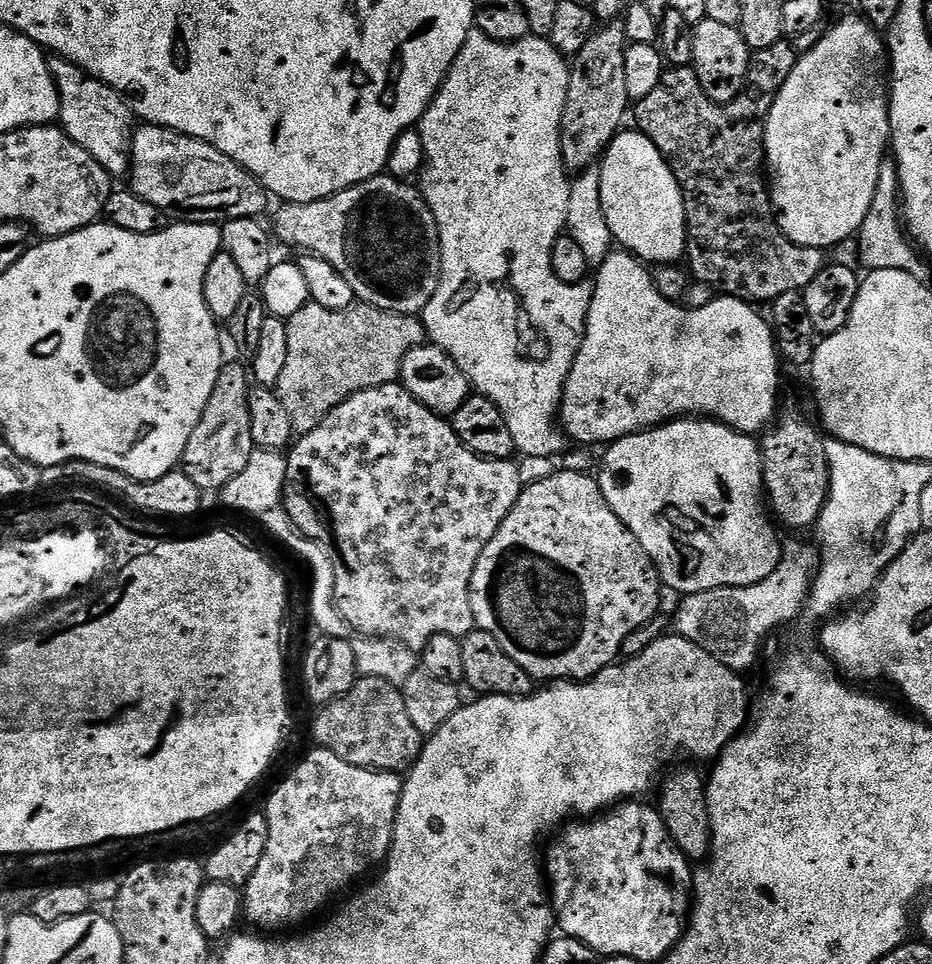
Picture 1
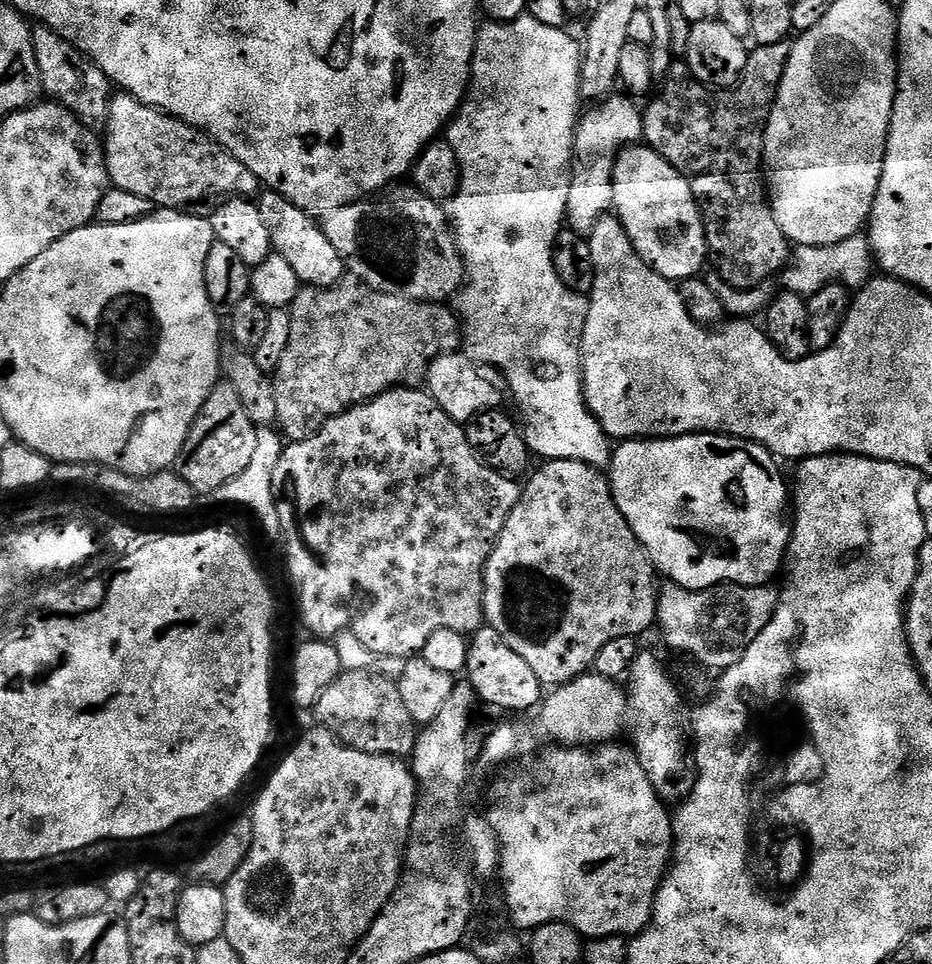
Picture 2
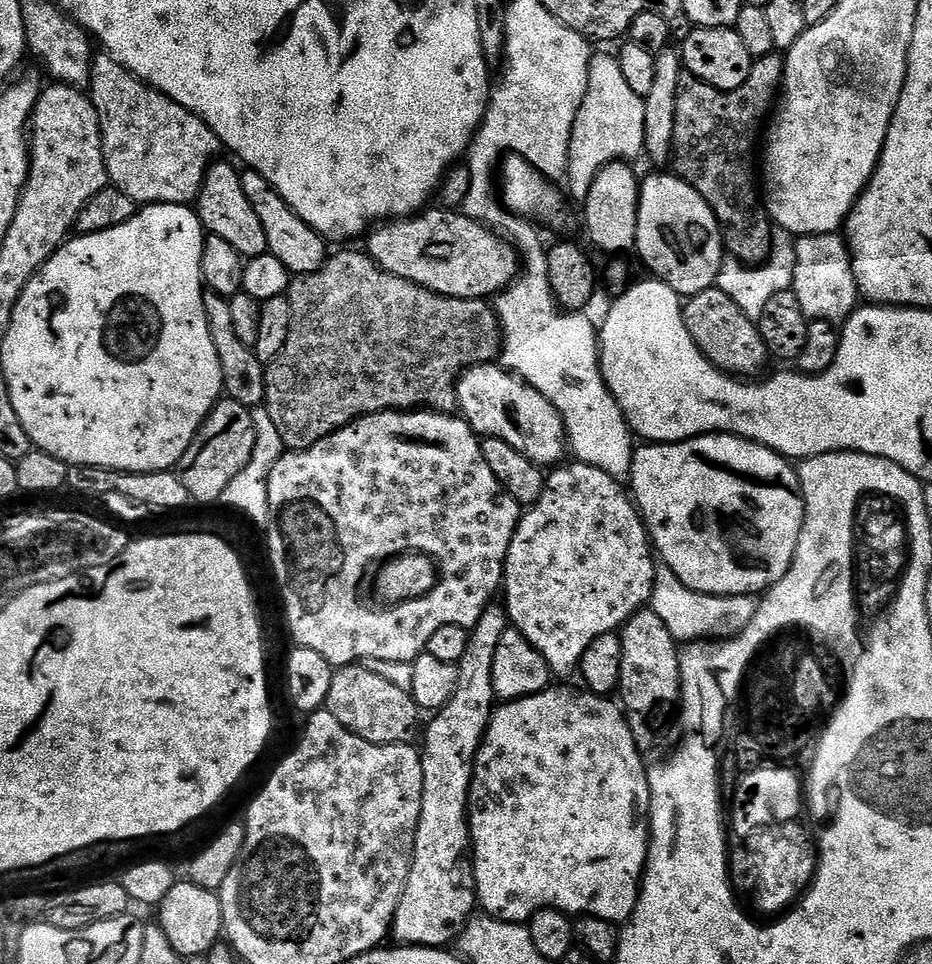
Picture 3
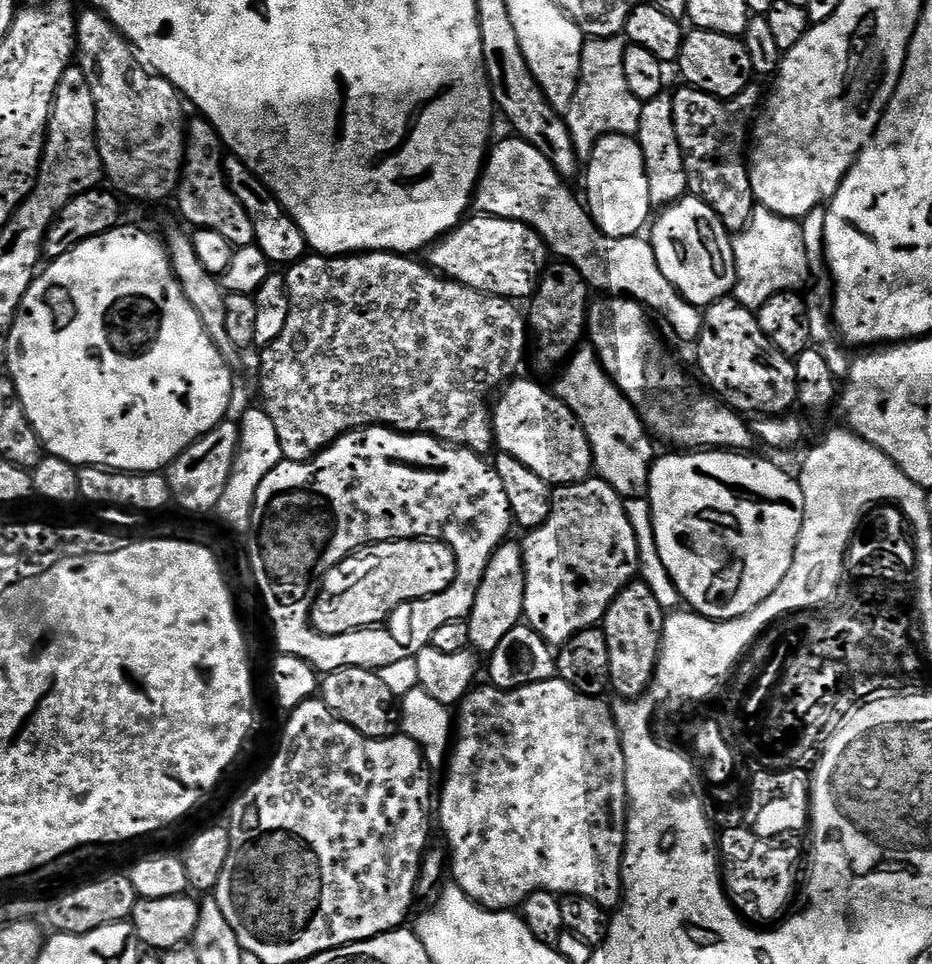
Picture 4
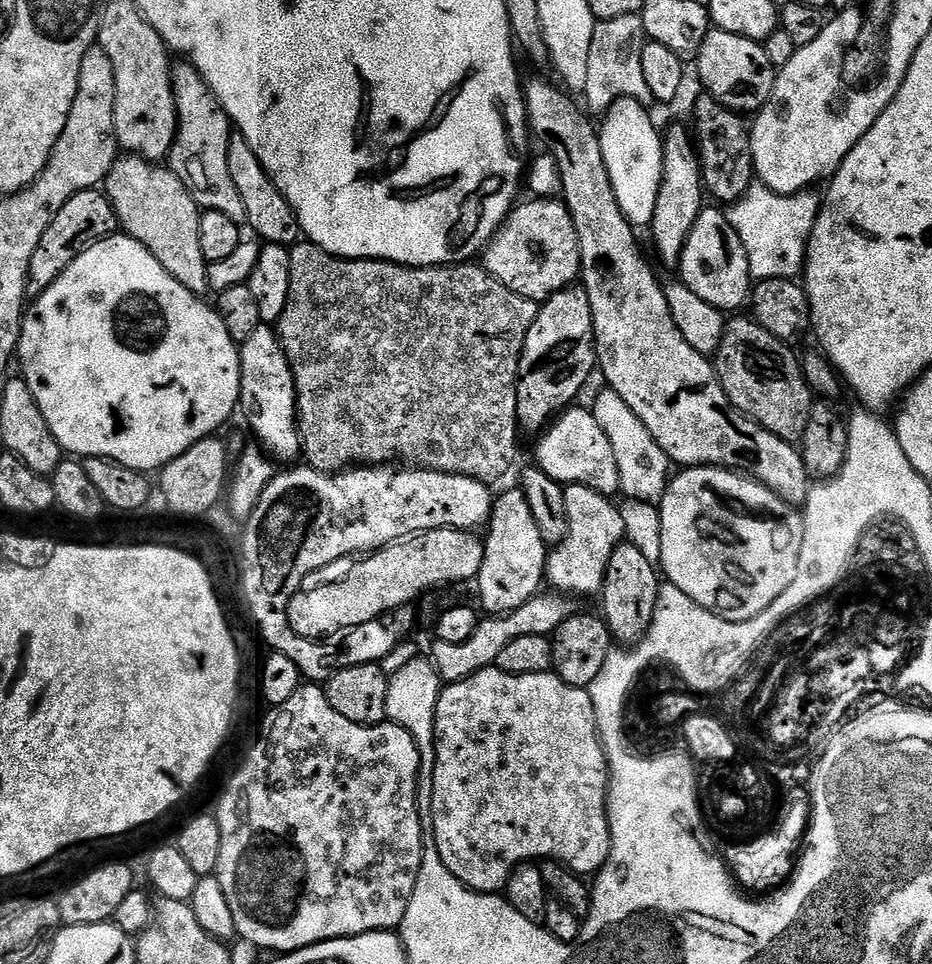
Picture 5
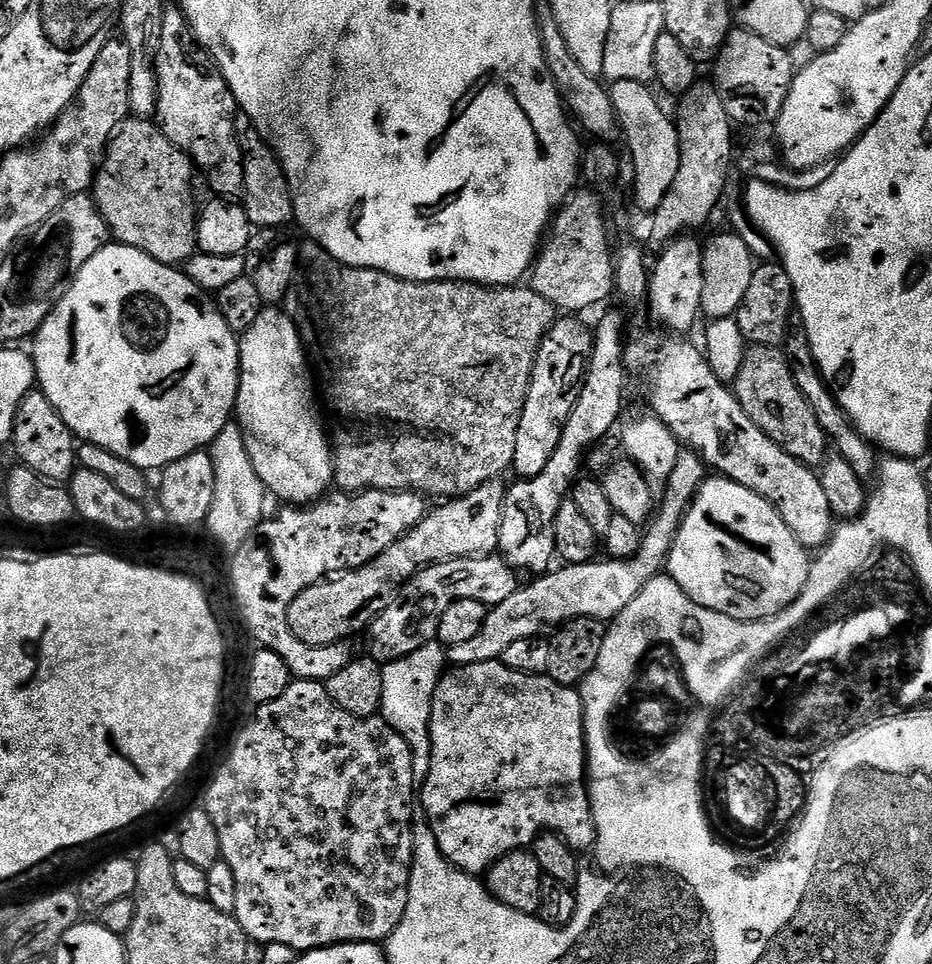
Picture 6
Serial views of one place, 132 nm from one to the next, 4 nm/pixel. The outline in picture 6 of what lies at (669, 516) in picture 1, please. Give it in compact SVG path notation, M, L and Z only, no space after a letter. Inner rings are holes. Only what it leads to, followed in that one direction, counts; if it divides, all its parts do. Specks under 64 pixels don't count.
M719 474L713 476L713 480L712 477L705 479L704 484L696 492L694 499L692 499L692 507L689 508L688 513L684 515L684 520L680 524L680 529L674 538L672 549L668 555L668 563L666 565L667 575L672 577L673 582L675 582L694 603L698 606L706 606L718 614L726 614L735 620L765 620L771 616L777 616L782 610L786 610L790 605L800 600L803 587L806 586L810 563L809 549L802 547L798 542L798 538L794 538L790 526L786 526L782 514L778 514L778 510L770 501L766 498L762 498L758 494L754 494L754 490L746 490L746 486L742 486L738 482L734 482Z

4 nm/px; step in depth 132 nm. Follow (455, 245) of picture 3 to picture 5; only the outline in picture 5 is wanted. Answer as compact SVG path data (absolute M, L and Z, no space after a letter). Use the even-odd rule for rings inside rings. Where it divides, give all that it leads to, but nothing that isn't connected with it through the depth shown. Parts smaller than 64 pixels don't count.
M529 199L525 204L517 203L505 218L504 225L492 236L491 242L482 253L482 267L498 282L502 282L502 286L514 290L514 294L527 300L543 302L552 297L555 292L573 287L581 279L580 243L578 234L574 230L574 222L563 199Z

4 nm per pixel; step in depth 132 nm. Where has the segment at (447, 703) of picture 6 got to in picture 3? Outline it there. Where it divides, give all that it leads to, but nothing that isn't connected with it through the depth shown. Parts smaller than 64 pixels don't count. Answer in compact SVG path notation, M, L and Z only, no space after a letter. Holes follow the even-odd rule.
M549 686L543 692L530 694L526 698L518 698L501 703L493 711L488 728L484 732L484 742L481 744L476 761L472 763L472 781L470 782L470 792L468 794L468 829L472 835L472 846L470 849L470 859L472 862L472 877L476 879L476 898L479 907L495 920L510 922L511 924L524 924L538 910L543 908L557 908L562 913L571 914L573 917L593 916L609 920L617 926L623 925L632 919L632 911L636 908L636 903L640 897L640 881L644 875L644 867L648 861L648 803L650 802L650 790L648 789L648 771L646 769L645 757L641 756L638 746L634 742L634 734L630 730L627 718L624 717L624 709L615 699L607 696L595 696L593 692L576 688L555 688Z

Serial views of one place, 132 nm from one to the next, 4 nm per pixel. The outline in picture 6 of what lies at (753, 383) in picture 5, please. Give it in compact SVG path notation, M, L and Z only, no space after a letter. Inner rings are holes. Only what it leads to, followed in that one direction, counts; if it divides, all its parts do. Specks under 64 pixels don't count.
M751 345L742 358L734 391L737 402L742 410L746 410L750 422L754 422L754 426L758 426L758 430L762 430L766 438L782 446L782 450L786 450L790 458L809 466L823 465L830 452L828 436L822 426L818 426L818 418L814 418L810 402L802 398L802 390L798 390L787 359L779 347Z

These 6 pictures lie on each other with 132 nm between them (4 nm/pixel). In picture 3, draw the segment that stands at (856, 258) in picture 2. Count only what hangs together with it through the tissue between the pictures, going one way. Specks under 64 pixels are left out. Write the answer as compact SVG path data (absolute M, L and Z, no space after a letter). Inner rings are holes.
M840 232L810 234L799 237L795 248L797 261L790 290L798 298L798 306L802 306L802 314L806 314L809 321L821 320L843 326L862 300L854 278L847 239Z

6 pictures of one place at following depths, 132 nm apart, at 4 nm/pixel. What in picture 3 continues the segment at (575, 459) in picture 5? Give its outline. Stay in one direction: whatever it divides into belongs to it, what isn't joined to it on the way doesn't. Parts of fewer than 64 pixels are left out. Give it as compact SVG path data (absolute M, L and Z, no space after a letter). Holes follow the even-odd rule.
M499 363L475 364L467 368L456 382L456 402L459 415L477 436L502 438L502 442L510 442L518 454L526 454L530 462L541 466L556 466L565 459L568 432L560 411L537 388Z

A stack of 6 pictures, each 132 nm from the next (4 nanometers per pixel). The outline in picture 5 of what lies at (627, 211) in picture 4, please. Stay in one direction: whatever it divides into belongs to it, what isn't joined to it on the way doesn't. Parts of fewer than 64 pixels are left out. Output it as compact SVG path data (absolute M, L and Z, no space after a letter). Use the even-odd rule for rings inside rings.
M623 99L615 101L609 106L603 117L604 125L599 125L600 145L602 146L602 158L606 162L606 170L610 174L610 186L614 198L625 219L632 225L633 229L647 229L654 218L654 202L658 202L658 190L662 182L662 162L664 161L664 142L661 129L656 129L654 121L648 117L649 109L634 99Z

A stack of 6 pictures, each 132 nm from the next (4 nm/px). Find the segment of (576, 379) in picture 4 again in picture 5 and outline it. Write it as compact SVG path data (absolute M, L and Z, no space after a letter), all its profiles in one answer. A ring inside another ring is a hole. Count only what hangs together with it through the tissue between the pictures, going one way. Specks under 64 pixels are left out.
M603 390L596 396L596 401L590 404L590 410L602 426L606 438L610 438L610 446L614 448L614 459L618 462L618 478L620 479L620 492L625 497L637 499L638 502L646 502L653 505L659 505L661 498L664 497L664 491L668 488L670 479L670 461L667 454L658 446L658 442L642 426L638 414L618 398L610 390Z

